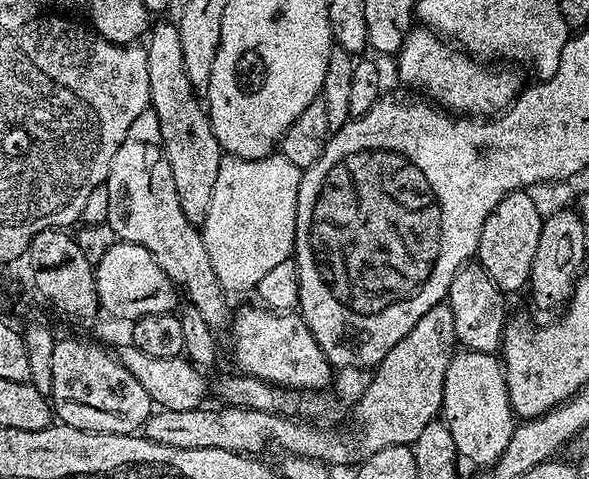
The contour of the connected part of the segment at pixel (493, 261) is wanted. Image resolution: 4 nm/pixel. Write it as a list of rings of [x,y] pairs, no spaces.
[[[526,191],[509,193],[492,207],[488,219],[484,219],[484,227],[480,231],[480,243],[476,254],[477,264],[501,289],[503,294],[511,295],[517,289],[525,290],[530,279],[532,259],[536,255],[536,246],[540,239],[540,227],[542,226],[543,210],[538,210],[536,202],[530,198]]]

